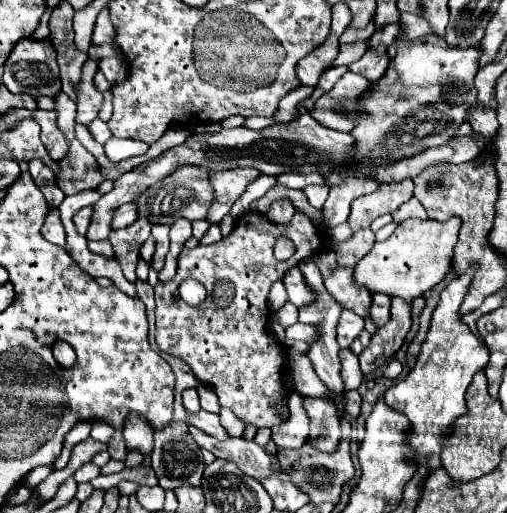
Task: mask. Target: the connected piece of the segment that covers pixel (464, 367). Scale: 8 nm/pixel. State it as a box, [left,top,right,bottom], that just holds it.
[385,263,489,471]

